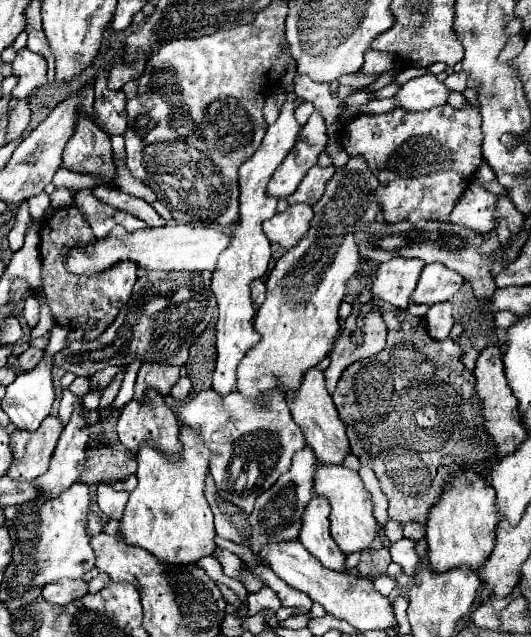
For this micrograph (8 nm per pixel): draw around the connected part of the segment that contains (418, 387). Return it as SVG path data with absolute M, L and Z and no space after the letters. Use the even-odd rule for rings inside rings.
M380 304L382 318L388 326L386 348L372 358L350 364L332 394L340 420L346 426L352 454L360 464L374 470L382 492L388 496L388 516L402 524L412 520L426 522L428 510L442 494L448 478L462 468L472 468L490 480L492 468L500 462L492 452L492 440L484 428L482 404L476 394L476 378L462 368L460 346L452 340L434 340L426 332L426 318L410 316L392 304Z

